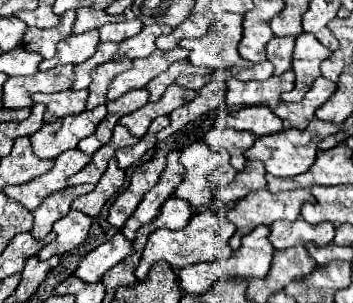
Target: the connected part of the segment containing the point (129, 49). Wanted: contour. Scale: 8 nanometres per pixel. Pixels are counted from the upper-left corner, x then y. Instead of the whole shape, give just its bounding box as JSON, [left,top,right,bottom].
[119,25,171,59]

